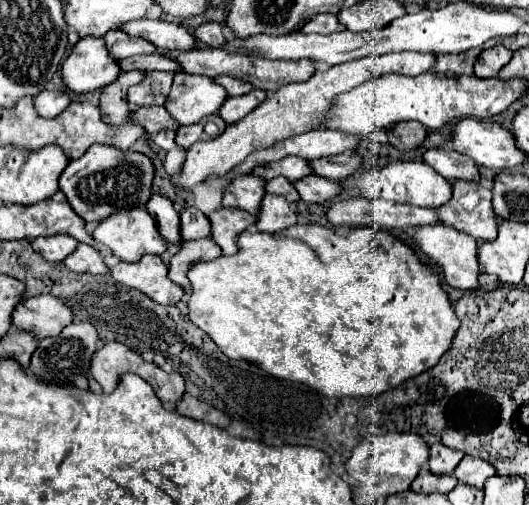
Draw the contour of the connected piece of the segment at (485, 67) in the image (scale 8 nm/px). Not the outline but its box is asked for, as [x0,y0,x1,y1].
[474,44,512,78]

